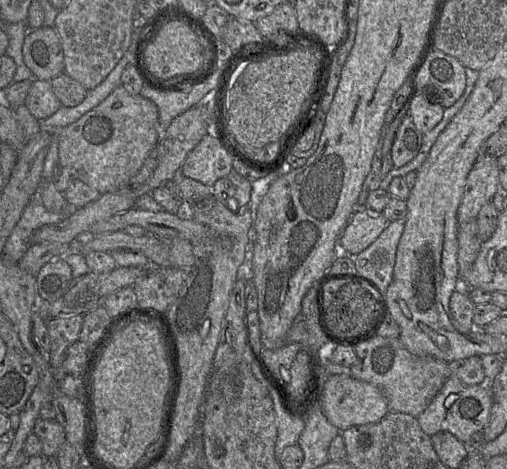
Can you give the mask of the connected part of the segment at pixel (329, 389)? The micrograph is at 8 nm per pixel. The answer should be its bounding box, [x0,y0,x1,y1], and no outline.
[312,375,389,432]

